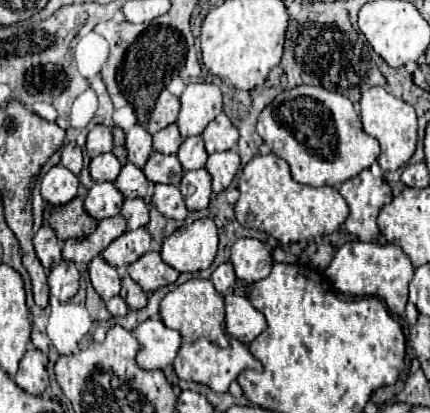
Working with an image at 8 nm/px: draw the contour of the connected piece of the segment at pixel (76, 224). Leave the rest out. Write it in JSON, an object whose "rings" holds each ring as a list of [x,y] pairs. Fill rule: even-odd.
{"rings":[[[80,196],[64,206],[46,206],[44,222],[56,232],[56,238],[62,242],[70,238],[82,240],[96,230],[96,220],[84,212]]]}

